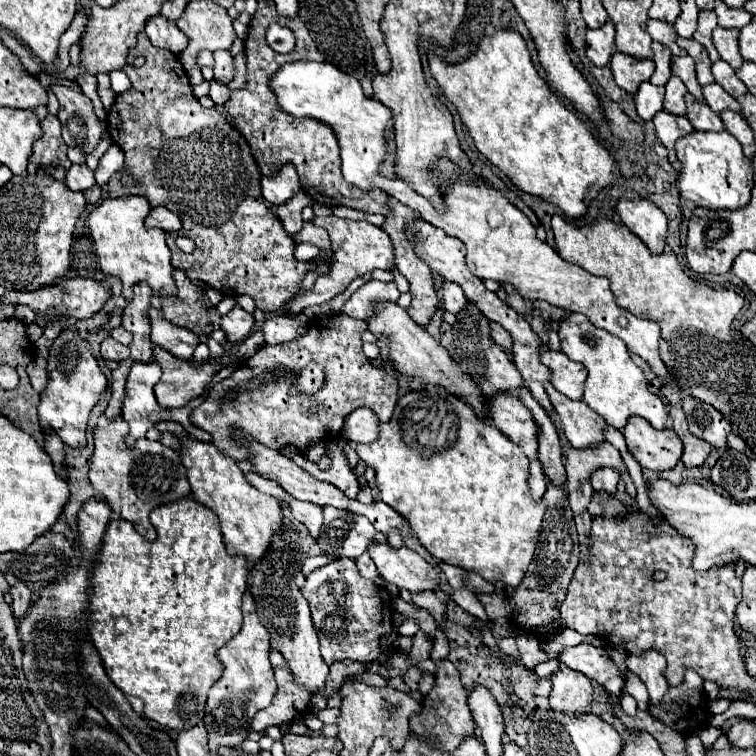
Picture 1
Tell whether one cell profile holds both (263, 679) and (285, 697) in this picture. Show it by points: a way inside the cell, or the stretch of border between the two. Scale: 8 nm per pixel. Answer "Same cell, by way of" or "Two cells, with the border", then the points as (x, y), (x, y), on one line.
Two cells, with the border (253, 731), (251, 729), (252, 718), (260, 710), (270, 706), (277, 692), (274, 669), (269, 659), (271, 649)

